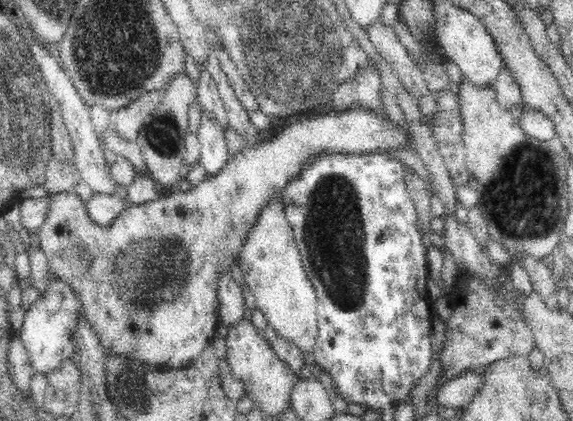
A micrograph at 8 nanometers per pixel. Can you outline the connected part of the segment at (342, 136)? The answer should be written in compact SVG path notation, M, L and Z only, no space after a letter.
M350 109L343 113L329 113L326 115L314 116L314 118L304 118L294 122L288 126L280 127L273 124L266 130L260 130L262 134L262 142L255 147L245 146L238 153L230 157L226 166L214 176L207 176L203 181L199 182L196 186L192 186L187 191L178 190L169 196L161 196L154 199L152 202L147 202L143 205L128 206L121 214L106 227L97 226L91 221L87 212L86 201L80 200L80 196L76 194L76 189L72 188L66 192L54 192L49 195L50 208L48 216L44 225L38 230L40 238L39 250L43 251L49 262L49 266L56 273L59 278L62 278L76 291L78 300L81 302L82 310L85 317L89 320L92 330L96 333L102 349L104 349L104 358L108 357L122 357L122 359L130 359L130 363L140 363L150 370L156 371L177 371L190 368L194 358L196 358L211 340L217 336L216 328L219 324L218 318L218 297L216 297L216 278L220 274L222 268L231 268L234 261L238 262L238 254L242 248L242 242L250 230L250 226L258 219L259 211L270 196L274 194L280 195L280 192L286 182L318 152L351 152L352 154L366 154L370 152L387 152L389 149L397 150L402 149L408 143L408 136L405 131L401 130L396 124L388 123L380 117L376 118L374 113L364 109Z

